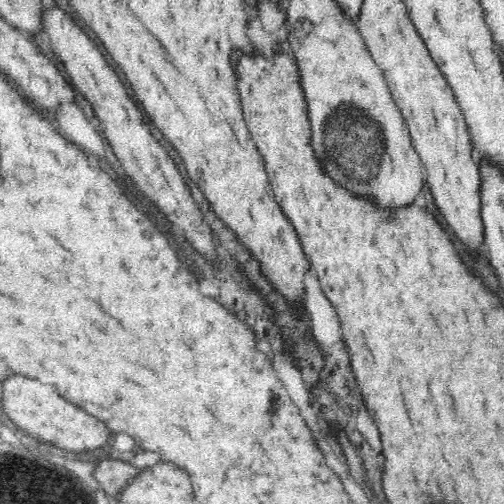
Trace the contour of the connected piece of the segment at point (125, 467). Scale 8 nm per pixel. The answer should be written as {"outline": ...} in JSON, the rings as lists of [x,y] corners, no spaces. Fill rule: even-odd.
{"outline":[[[108,459],[96,464],[96,470],[93,470],[93,478],[95,484],[105,491],[110,500],[114,500],[129,483],[129,480],[139,472],[140,469],[132,463]]]}

